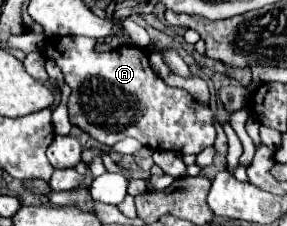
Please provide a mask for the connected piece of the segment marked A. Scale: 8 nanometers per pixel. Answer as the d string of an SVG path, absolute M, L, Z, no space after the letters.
M84 36L48 38L46 56L64 72L64 82L72 88L68 98L70 122L104 146L124 138L136 138L152 150L174 150L176 154L198 154L216 140L214 112L198 104L182 88L172 88L158 78L148 62L148 54L136 46L120 46L108 52L94 52L94 40Z

